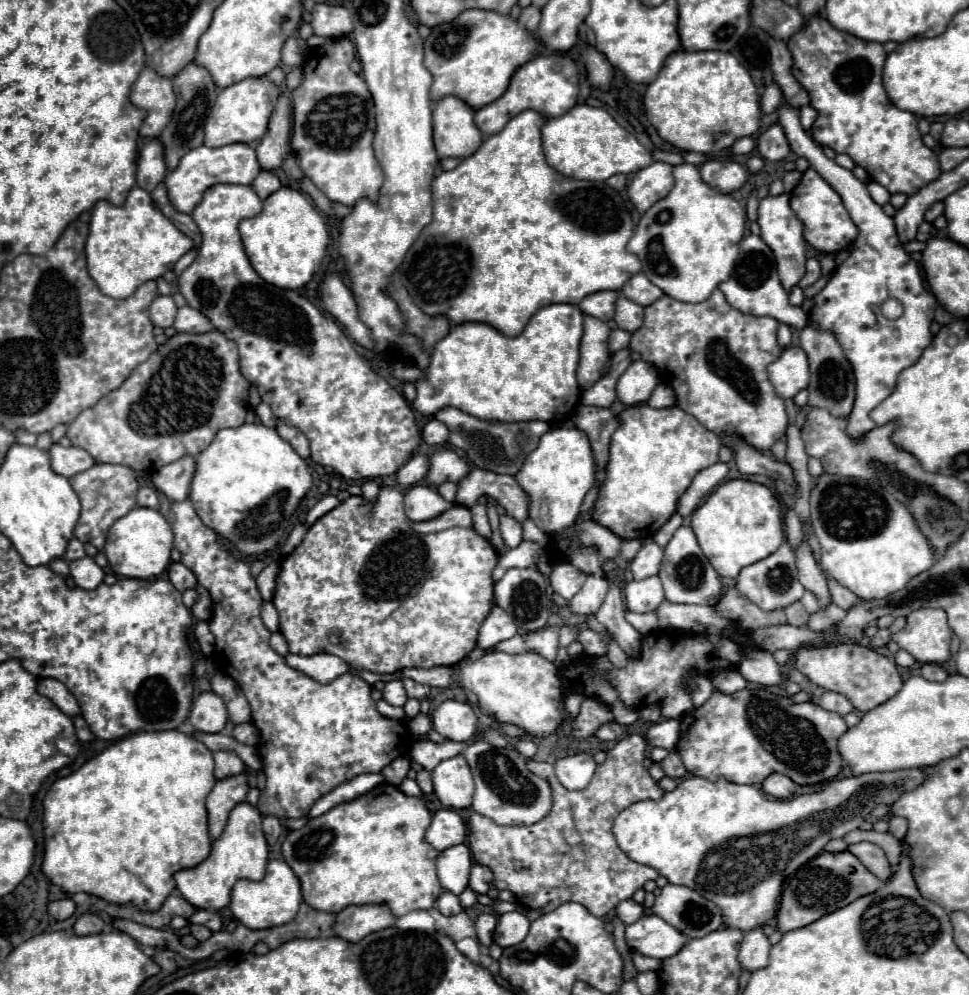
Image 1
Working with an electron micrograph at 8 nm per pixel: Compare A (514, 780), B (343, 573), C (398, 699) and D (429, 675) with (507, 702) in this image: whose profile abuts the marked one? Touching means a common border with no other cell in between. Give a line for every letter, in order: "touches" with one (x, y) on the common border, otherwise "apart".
A: apart
B: touches (459, 661)
C: apart
D: touches (450, 677)

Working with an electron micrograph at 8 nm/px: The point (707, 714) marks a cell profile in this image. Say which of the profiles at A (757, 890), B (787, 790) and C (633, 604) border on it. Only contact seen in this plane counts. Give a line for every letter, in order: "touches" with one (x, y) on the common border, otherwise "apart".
A: touches (725, 780)
B: touches (783, 774)
C: apart

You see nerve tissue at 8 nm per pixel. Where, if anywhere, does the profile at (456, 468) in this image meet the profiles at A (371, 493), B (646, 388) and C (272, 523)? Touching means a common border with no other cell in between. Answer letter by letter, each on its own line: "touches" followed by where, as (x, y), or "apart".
A: apart
B: apart
C: apart

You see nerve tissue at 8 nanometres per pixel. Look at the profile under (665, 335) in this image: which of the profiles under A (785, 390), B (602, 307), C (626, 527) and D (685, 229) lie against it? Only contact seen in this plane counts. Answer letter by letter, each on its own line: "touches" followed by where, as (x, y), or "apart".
A: touches (769, 379)
B: apart
C: touches (699, 421)
D: touches (690, 302)

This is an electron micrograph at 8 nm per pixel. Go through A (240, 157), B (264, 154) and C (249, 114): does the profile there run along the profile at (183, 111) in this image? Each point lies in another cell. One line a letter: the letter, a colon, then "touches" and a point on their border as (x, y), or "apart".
A: touches (183, 156)
B: apart
C: touches (208, 116)

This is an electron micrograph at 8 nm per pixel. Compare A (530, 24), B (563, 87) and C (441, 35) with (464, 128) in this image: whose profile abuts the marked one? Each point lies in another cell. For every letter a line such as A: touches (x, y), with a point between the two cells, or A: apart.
A: apart
B: touches (477, 125)
C: touches (458, 97)

